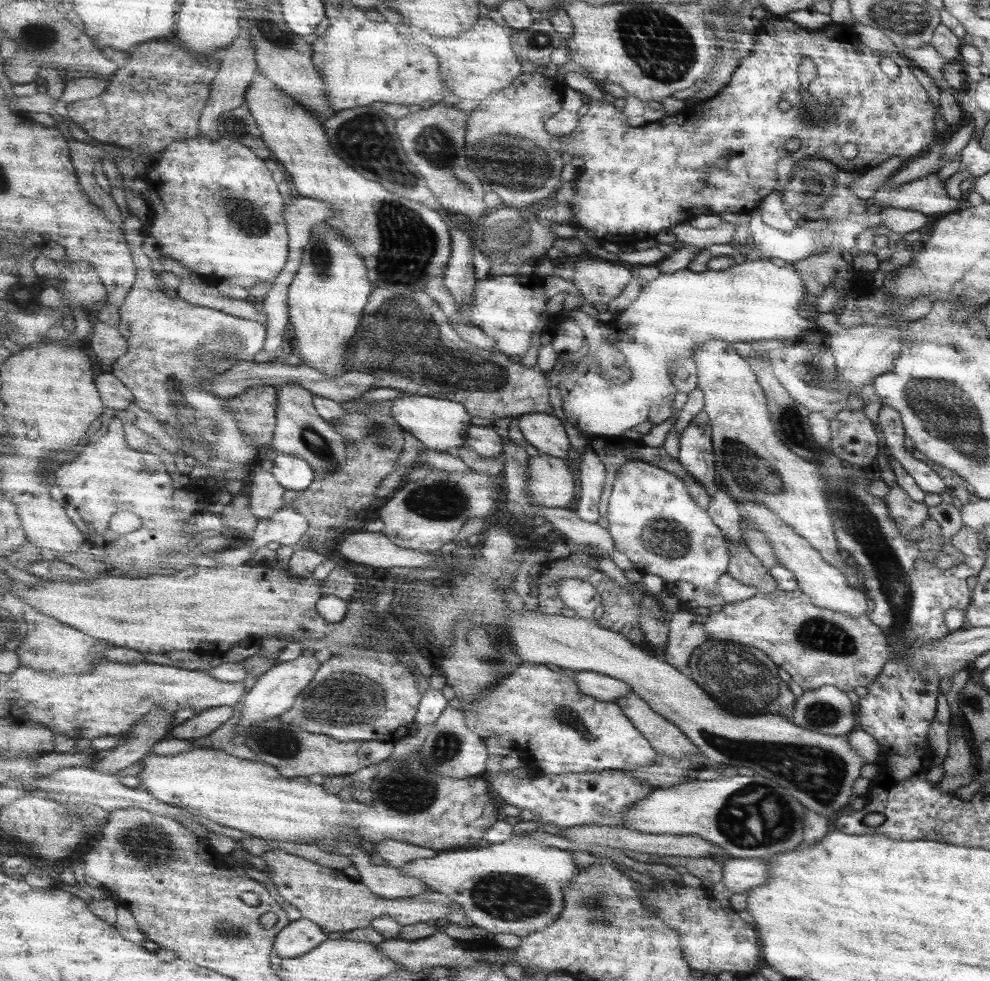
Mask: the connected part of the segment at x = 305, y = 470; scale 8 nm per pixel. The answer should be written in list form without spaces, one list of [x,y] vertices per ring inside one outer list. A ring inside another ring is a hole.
[[[277,454],[277,458],[273,460],[273,474],[279,478],[279,482],[287,488],[287,490],[299,490],[299,492],[307,492],[307,488],[313,486],[317,472],[315,468],[299,458],[299,456],[289,456],[289,454]]]

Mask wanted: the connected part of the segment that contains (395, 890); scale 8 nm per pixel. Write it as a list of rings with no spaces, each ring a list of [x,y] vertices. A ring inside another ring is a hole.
[[[361,850],[355,852],[351,856],[351,862],[361,872],[359,882],[369,886],[369,890],[373,890],[373,894],[377,894],[381,898],[387,898],[387,900],[415,898],[415,896],[431,890],[423,880],[407,876],[399,868],[393,868],[389,864],[387,866],[373,864],[369,852],[361,852]]]

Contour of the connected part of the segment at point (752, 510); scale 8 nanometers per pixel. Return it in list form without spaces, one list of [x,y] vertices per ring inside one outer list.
[[[745,502],[741,504],[743,512],[741,518],[745,518],[755,530],[759,530],[765,540],[769,540],[769,546],[773,548],[773,554],[777,556],[779,566],[783,566],[785,570],[789,570],[797,582],[797,590],[801,594],[805,594],[813,606],[821,608],[821,610],[833,610],[837,614],[845,614],[849,618],[861,618],[867,614],[867,594],[861,588],[851,588],[845,580],[845,576],[841,574],[841,570],[825,564],[821,560],[821,556],[811,548],[811,544],[807,544],[803,538],[799,538],[791,528],[787,528],[783,522],[779,522],[769,508],[765,508],[763,504],[753,504],[753,502]]]

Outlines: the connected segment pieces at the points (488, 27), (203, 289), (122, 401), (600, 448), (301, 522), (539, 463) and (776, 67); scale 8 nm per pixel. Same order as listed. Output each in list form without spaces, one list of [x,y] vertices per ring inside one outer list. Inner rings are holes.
[[[485,10],[479,16],[479,22],[473,26],[473,30],[461,34],[459,38],[437,38],[427,30],[401,26],[401,32],[407,40],[417,40],[431,48],[431,52],[437,56],[441,64],[441,78],[443,82],[453,90],[453,100],[475,100],[483,102],[491,94],[497,94],[501,90],[507,90],[521,78],[521,74],[527,72],[527,66],[523,60],[519,60],[515,52],[515,40],[511,38],[509,26],[501,26],[487,18]]]
[[[173,280],[177,294],[181,298],[185,298],[185,302],[191,302],[195,306],[205,306],[205,308],[213,308],[213,310],[221,310],[227,314],[233,314],[235,318],[243,318],[243,320],[251,320],[251,322],[259,322],[263,326],[269,324],[269,316],[263,310],[257,310],[255,300],[235,300],[235,298],[227,298],[221,296],[217,288],[211,288],[209,284],[197,282],[197,280]]]
[[[113,372],[101,374],[97,378],[97,388],[101,390],[101,398],[107,406],[107,410],[117,412],[117,410],[129,410],[135,402],[133,390]]]
[[[595,436],[597,440],[593,440],[593,448],[595,448],[595,452],[597,452],[597,456],[605,462],[605,466],[607,466],[607,484],[605,484],[605,492],[603,492],[603,498],[601,498],[601,518],[603,520],[609,520],[609,504],[611,504],[611,496],[613,496],[613,490],[615,490],[615,482],[617,482],[617,472],[619,472],[619,468],[623,468],[627,462],[631,462],[631,460],[643,460],[643,462],[651,462],[651,464],[657,464],[657,466],[661,466],[661,468],[665,468],[665,470],[671,470],[671,472],[675,472],[677,476],[681,476],[685,482],[687,482],[687,486],[689,486],[689,490],[691,490],[691,494],[693,494],[693,498],[703,506],[703,508],[709,508],[711,506],[711,500],[713,500],[713,494],[707,490],[707,486],[703,486],[701,482],[699,482],[699,478],[695,478],[683,464],[681,464],[681,460],[679,458],[671,458],[667,452],[665,452],[665,448],[661,446],[661,448],[649,448],[649,446],[645,446],[643,442],[641,442],[641,438],[639,440],[627,440],[627,438],[603,438],[603,436]]]
[[[287,504],[281,514],[269,520],[261,520],[253,534],[253,546],[257,548],[273,548],[273,544],[293,548],[301,540],[305,540],[307,532],[311,530],[311,524],[305,516],[301,516],[291,504]]]
[[[541,454],[539,458],[531,458],[529,476],[531,498],[537,504],[549,508],[575,508],[573,500],[577,498],[577,468],[573,466],[573,462]]]
[[[769,16],[767,20],[763,20],[759,26],[757,26],[757,30],[755,30],[755,48],[753,48],[753,52],[747,56],[747,58],[743,58],[739,64],[741,66],[737,66],[737,70],[733,70],[733,74],[731,74],[731,78],[729,78],[729,82],[727,82],[727,86],[715,96],[715,98],[711,98],[711,100],[707,100],[707,102],[701,102],[699,104],[699,110],[697,108],[689,108],[689,110],[685,110],[681,116],[671,116],[671,118],[663,118],[663,120],[659,120],[657,124],[647,124],[647,126],[643,126],[643,128],[629,128],[627,124],[625,124],[625,120],[619,116],[619,114],[615,114],[617,110],[613,108],[613,104],[607,104],[607,102],[597,102],[597,100],[589,100],[589,108],[583,112],[583,116],[581,116],[581,128],[577,128],[577,132],[573,132],[571,136],[567,136],[567,138],[559,138],[557,140],[557,146],[561,148],[561,150],[565,150],[565,152],[569,152],[569,154],[573,154],[573,156],[581,156],[581,158],[585,158],[585,166],[581,168],[581,172],[579,172],[579,176],[581,176],[581,182],[579,182],[579,190],[577,190],[577,194],[575,194],[575,198],[573,198],[573,212],[575,212],[575,218],[573,218],[573,222],[575,222],[575,226],[581,226],[581,230],[585,230],[589,236],[593,236],[597,242],[613,242],[613,244],[623,244],[623,242],[643,242],[643,240],[649,240],[649,238],[655,238],[657,234],[661,234],[663,230],[669,230],[669,228],[675,228],[675,226],[679,226],[679,224],[689,224],[695,216],[699,216],[699,214],[719,214],[719,212],[733,212],[733,214],[741,214],[741,212],[751,212],[753,208],[757,208],[761,202],[763,202],[763,198],[767,196],[767,194],[773,194],[775,192],[775,186],[777,186],[777,176],[775,176],[775,164],[783,158],[783,156],[789,156],[789,158],[807,158],[807,160],[817,160],[817,158],[823,158],[823,160],[829,160],[829,162],[833,162],[837,168],[853,168],[853,170],[859,170],[859,174],[865,174],[869,168],[873,168],[873,166],[877,166],[877,164],[881,164],[883,160],[887,160],[887,158],[893,158],[893,156],[899,156],[901,160],[911,160],[911,158],[915,158],[915,156],[919,156],[933,140],[935,140],[935,136],[937,136],[937,132],[935,132],[935,124],[933,124],[933,118],[935,118],[935,108],[933,108],[933,104],[931,104],[931,98],[927,96],[927,92],[925,92],[925,88],[917,82],[917,78],[913,76],[913,70],[911,70],[911,66],[903,66],[901,70],[899,70],[899,76],[897,78],[887,78],[883,72],[881,72],[881,60],[885,58],[885,56],[889,56],[889,60],[893,60],[893,64],[899,68],[899,54],[897,52],[889,52],[889,54],[883,54],[883,52],[873,52],[873,50],[869,50],[867,46],[861,46],[859,44],[859,40],[855,38],[855,36],[851,36],[851,32],[849,32],[849,28],[845,26],[843,28],[843,24],[841,26],[835,26],[835,24],[829,24],[829,26],[825,26],[823,30],[815,30],[815,32],[807,32],[807,30],[803,30],[803,28],[799,28],[799,26],[795,26],[793,22],[789,22],[785,16],[783,18],[777,18],[777,16]],[[805,58],[809,58],[813,64],[815,64],[815,68],[817,68],[817,74],[813,76],[813,80],[809,82],[809,86],[807,86],[807,90],[809,90],[809,94],[817,100],[817,104],[823,104],[825,108],[829,108],[827,104],[831,102],[831,100],[841,100],[841,106],[833,112],[833,116],[829,118],[829,122],[825,124],[825,128],[823,130],[813,130],[813,126],[801,126],[799,122],[801,122],[801,118],[803,118],[803,108],[801,108],[801,100],[799,100],[799,94],[797,94],[797,88],[799,88],[799,82],[797,82],[797,78],[799,78],[799,70],[797,70],[797,66],[801,66],[799,62],[803,62]],[[781,102],[787,102],[789,104],[789,112],[781,112],[779,110],[779,104]],[[843,144],[855,144],[855,148],[857,148],[857,156],[855,158],[851,158],[851,160],[845,160],[845,158],[841,158],[841,154],[839,154],[839,148],[843,146]],[[723,156],[727,156],[729,158],[729,162],[727,162],[727,170],[723,170],[723,166],[717,166],[717,160],[721,160]]]

